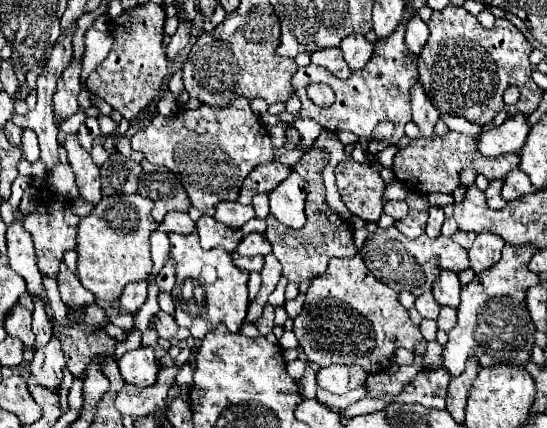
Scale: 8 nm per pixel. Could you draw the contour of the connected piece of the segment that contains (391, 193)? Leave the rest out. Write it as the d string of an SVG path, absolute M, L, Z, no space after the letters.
M394 179L386 188L384 201L387 202L389 199L406 199L406 195L408 195L408 191L404 189L404 185L398 179Z

